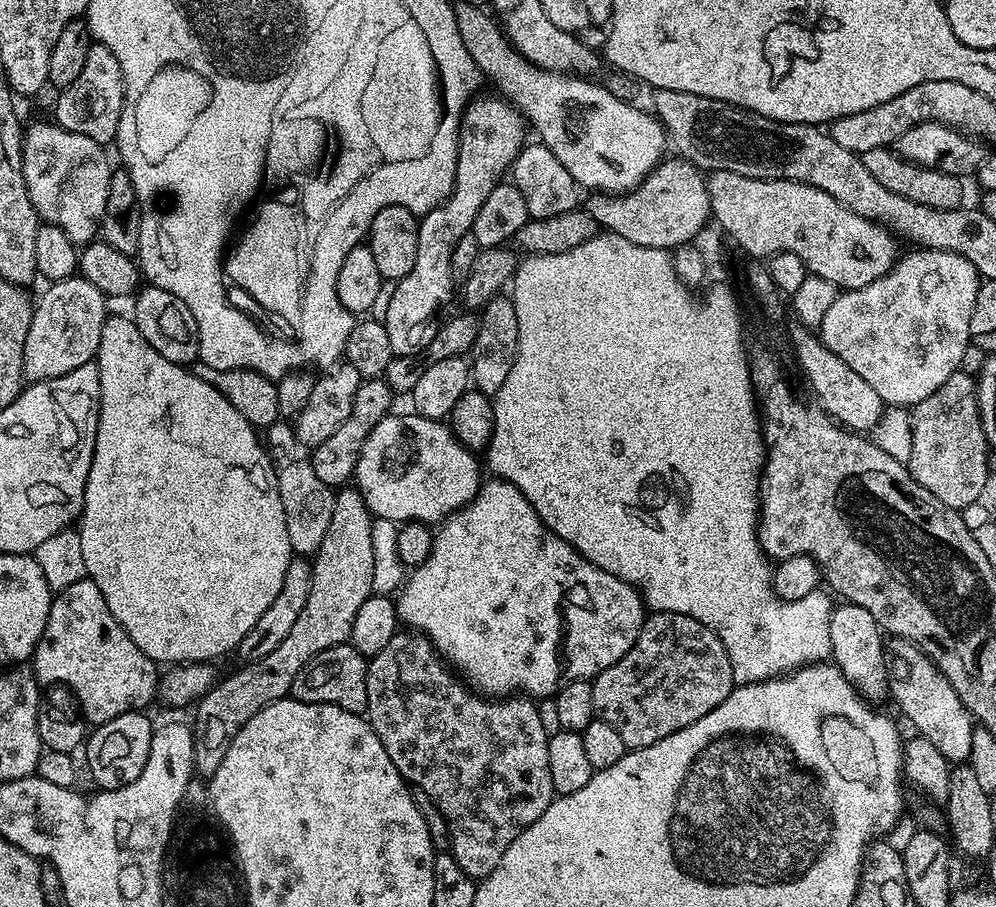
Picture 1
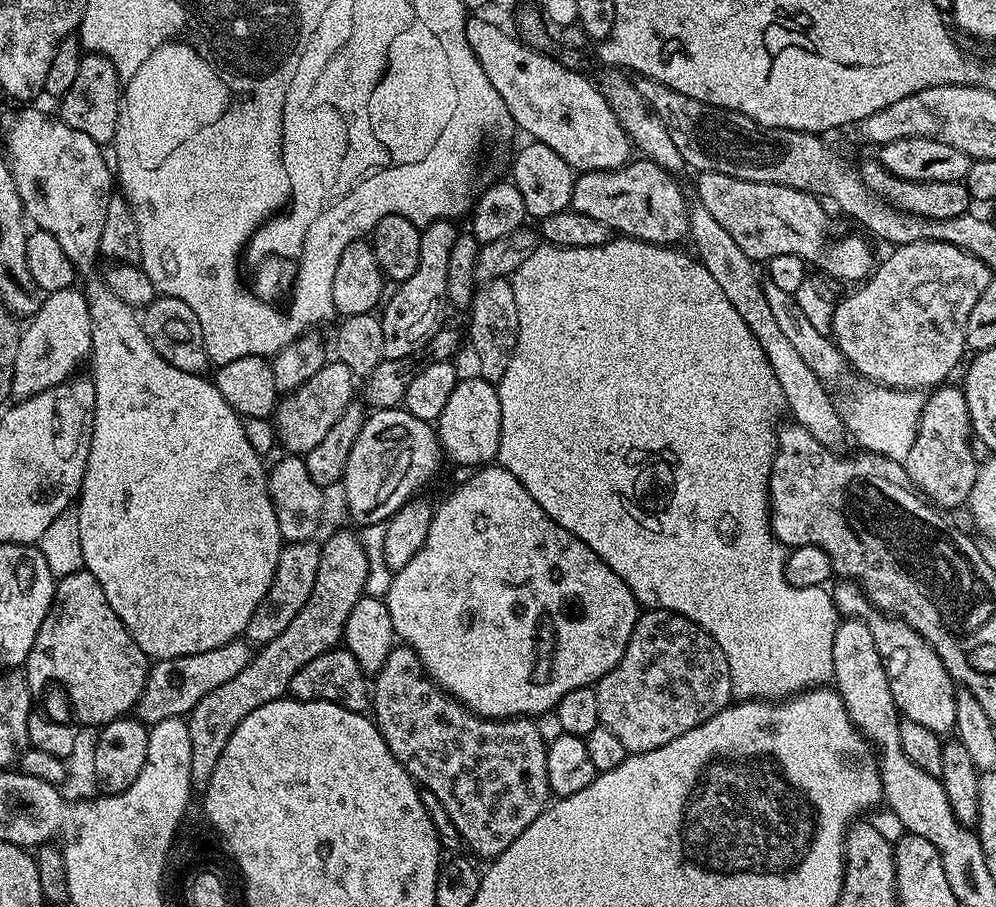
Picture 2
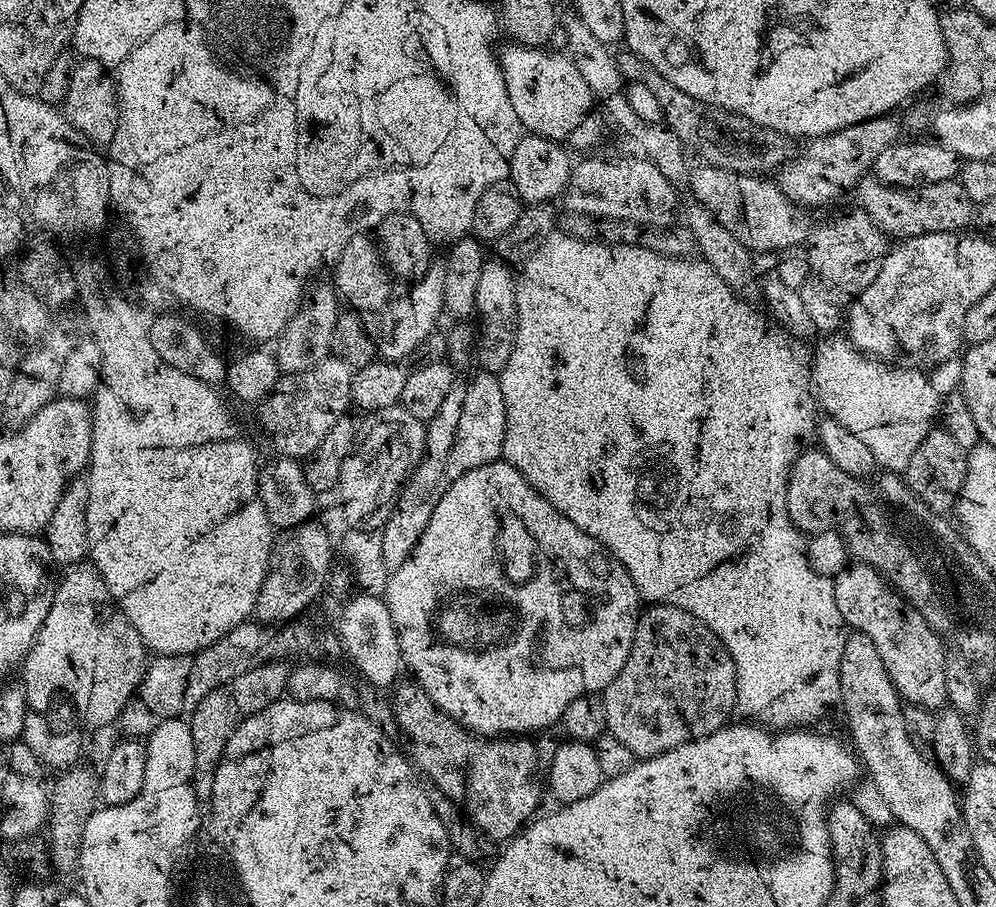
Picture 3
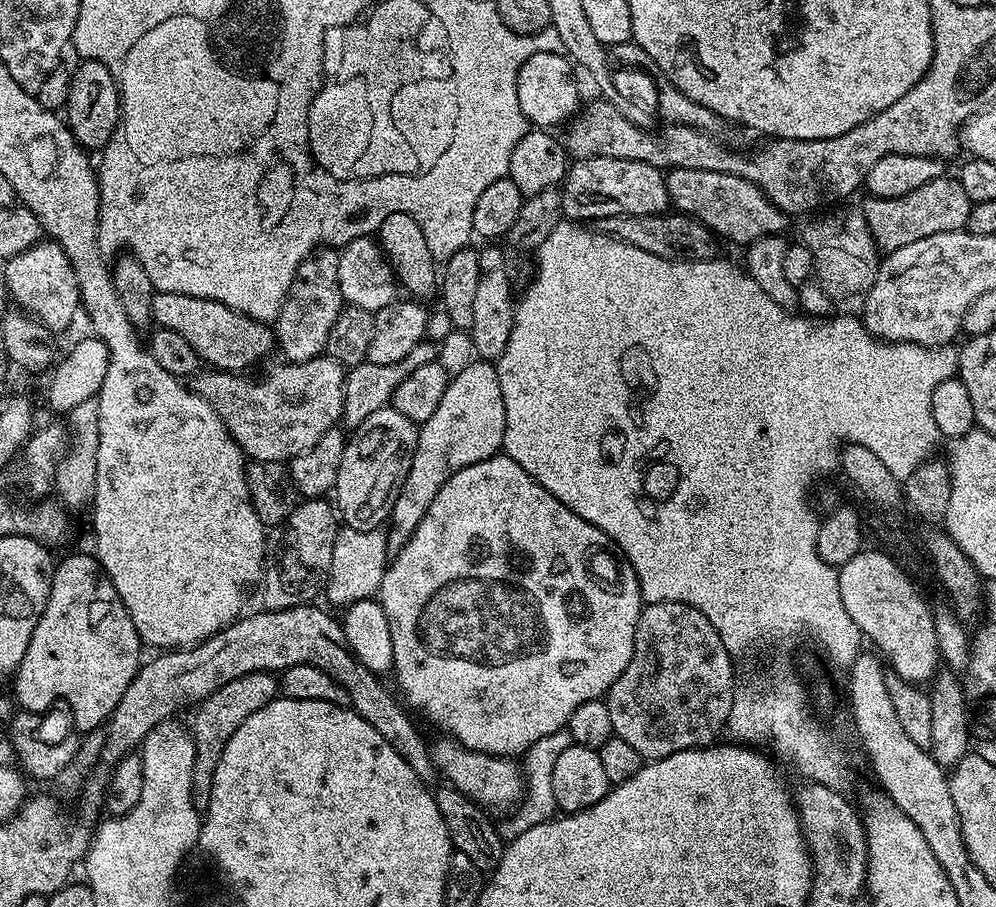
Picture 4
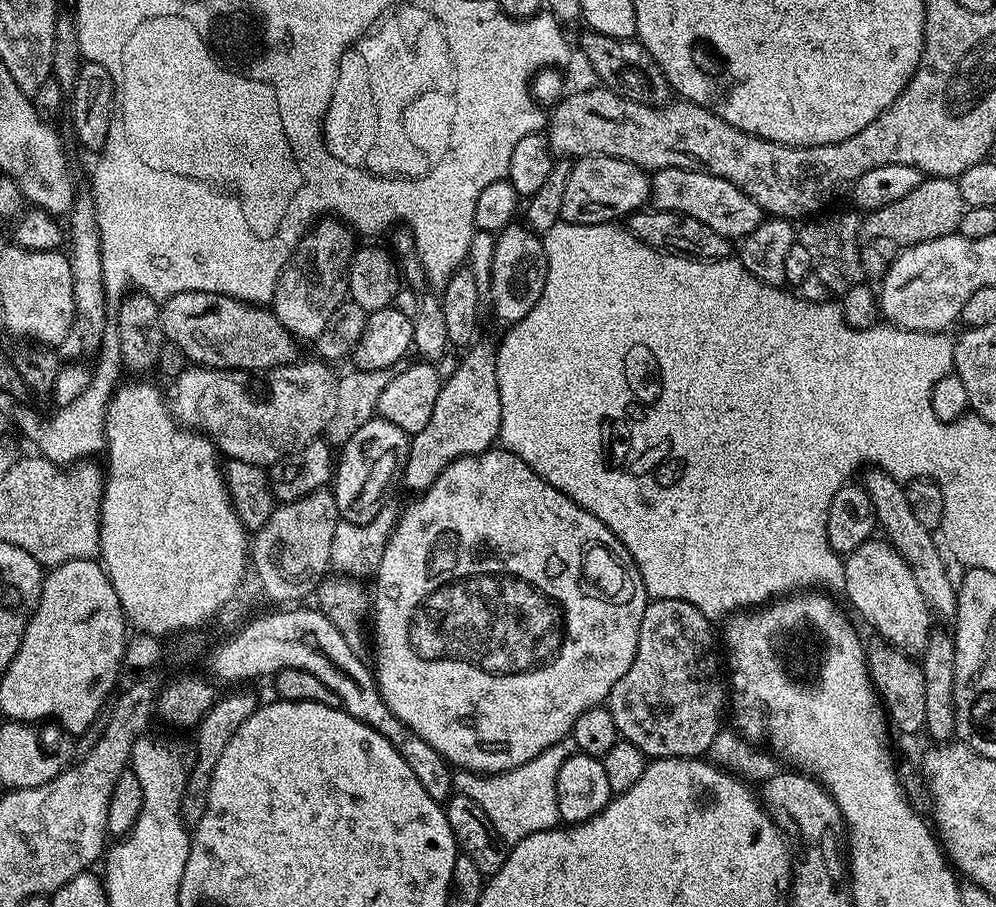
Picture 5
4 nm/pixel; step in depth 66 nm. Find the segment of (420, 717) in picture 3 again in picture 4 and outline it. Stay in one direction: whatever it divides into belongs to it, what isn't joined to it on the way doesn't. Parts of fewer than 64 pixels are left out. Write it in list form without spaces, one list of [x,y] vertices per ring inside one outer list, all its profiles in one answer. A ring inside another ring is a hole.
[[[440,738],[432,740],[432,760],[436,764],[437,773],[445,776],[447,783],[457,788],[462,794],[489,813],[504,812],[508,814],[519,805],[525,797],[525,774],[521,765],[510,756],[491,756],[485,752],[475,752],[462,746],[457,740]]]

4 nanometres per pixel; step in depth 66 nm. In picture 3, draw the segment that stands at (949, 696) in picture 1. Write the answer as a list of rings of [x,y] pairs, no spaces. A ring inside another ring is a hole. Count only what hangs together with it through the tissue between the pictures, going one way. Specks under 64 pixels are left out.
[[[849,563],[834,577],[834,602],[838,602],[838,614],[842,614],[845,625],[866,634],[866,638],[874,642],[901,701],[927,710],[945,707],[948,699],[945,641],[928,625],[926,618],[922,618],[920,611],[889,585],[877,568]]]

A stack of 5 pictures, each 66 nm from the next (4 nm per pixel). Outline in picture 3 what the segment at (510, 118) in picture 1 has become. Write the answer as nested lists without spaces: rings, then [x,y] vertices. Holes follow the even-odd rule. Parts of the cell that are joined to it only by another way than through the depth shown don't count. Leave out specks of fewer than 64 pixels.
[[[440,262],[433,264],[426,270],[421,280],[411,285],[409,292],[397,295],[388,301],[382,309],[378,320],[378,356],[382,360],[401,360],[406,358],[427,336],[437,331],[440,316],[445,315],[444,295],[444,265]]]

